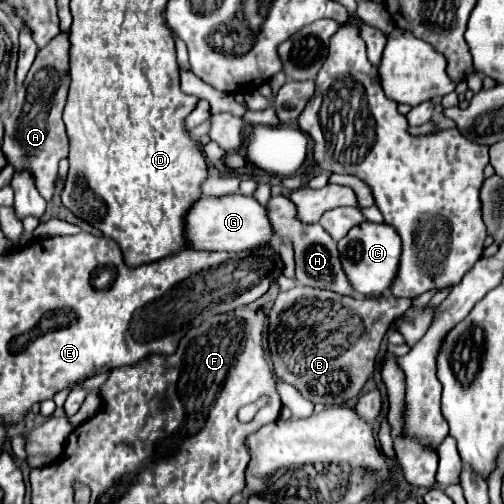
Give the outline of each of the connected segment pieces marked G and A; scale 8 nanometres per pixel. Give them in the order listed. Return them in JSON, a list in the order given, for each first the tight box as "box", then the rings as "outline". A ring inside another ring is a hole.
[{"box":[184,190,276,254],"outline":[[[239,190],[230,195],[202,196],[198,204],[192,204],[192,208],[188,208],[188,218],[184,220],[184,238],[188,240],[188,248],[210,252],[224,250],[236,254],[264,244],[276,248],[276,242],[272,240],[272,226],[266,218],[266,208],[252,196],[242,196]]]},{"box":[2,34,70,200],"outline":[[[58,34],[46,48],[38,50],[36,60],[24,80],[24,88],[18,92],[18,104],[12,112],[4,114],[4,140],[2,140],[2,152],[6,156],[6,160],[14,166],[14,170],[26,170],[34,176],[36,188],[40,192],[40,196],[44,196],[44,200],[52,198],[54,192],[54,184],[58,178],[58,162],[62,158],[68,156],[68,136],[64,130],[64,122],[62,122],[62,110],[64,110],[64,102],[66,102],[66,94],[68,94],[68,84],[70,84],[70,76],[68,76],[68,34]]]}]

